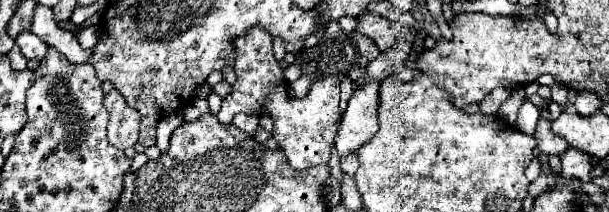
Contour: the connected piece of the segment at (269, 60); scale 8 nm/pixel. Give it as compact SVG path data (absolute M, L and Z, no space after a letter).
M249 28L245 36L235 40L235 74L237 80L231 86L231 94L223 98L221 110L217 114L219 122L231 124L233 116L243 112L249 116L271 116L273 118L273 138L279 144L279 150L285 152L287 162L295 170L307 170L317 164L329 162L331 144L337 132L339 120L339 78L323 74L323 80L313 84L313 102L311 98L291 98L287 94L287 80L279 62L271 50L271 34L263 28Z

